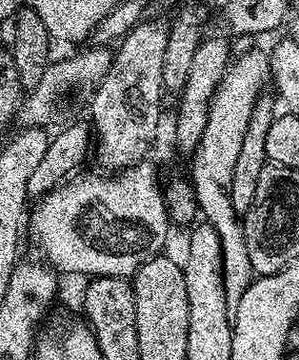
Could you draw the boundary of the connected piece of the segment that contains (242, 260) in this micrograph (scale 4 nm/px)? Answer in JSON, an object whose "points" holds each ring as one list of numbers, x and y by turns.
{"points":[[255,50,252,54,243,54,228,65,226,74,220,80,215,96,211,101,208,124,203,139,193,151,190,181,197,191,197,206,202,217,221,236,221,256,223,257,223,275,225,276,225,300,232,312,241,304,241,296,251,286,256,277,253,264,249,260,249,244,245,244,240,215,235,213,231,203,231,181,233,164,241,153,241,140,249,128,249,116,253,116,255,101,264,93,264,82,269,76,269,58,266,53]]}

